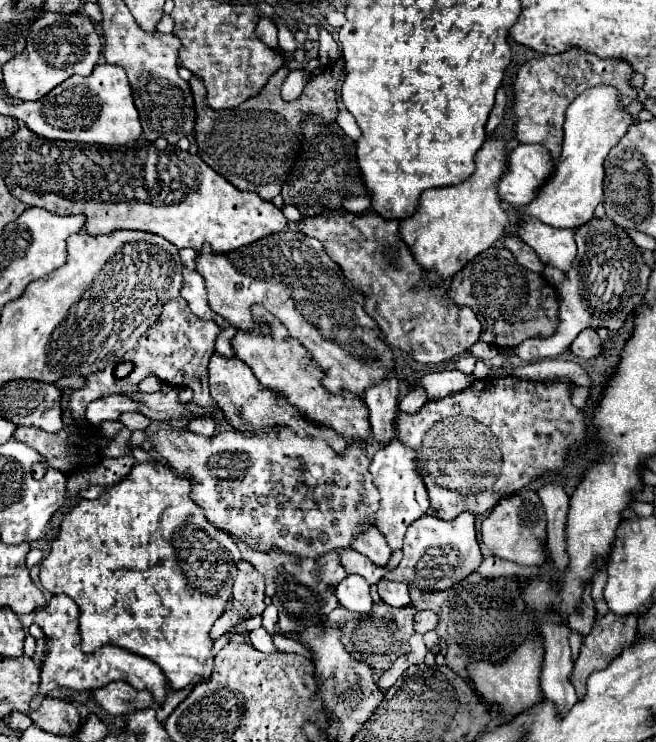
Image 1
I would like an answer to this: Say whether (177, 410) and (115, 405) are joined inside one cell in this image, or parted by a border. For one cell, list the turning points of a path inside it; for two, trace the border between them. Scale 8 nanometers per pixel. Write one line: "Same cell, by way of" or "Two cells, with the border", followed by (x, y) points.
Two cells, with the border (129, 394), (131, 397), (133, 397), (134, 400), (143, 403), (143, 407), (140, 408), (140, 411)

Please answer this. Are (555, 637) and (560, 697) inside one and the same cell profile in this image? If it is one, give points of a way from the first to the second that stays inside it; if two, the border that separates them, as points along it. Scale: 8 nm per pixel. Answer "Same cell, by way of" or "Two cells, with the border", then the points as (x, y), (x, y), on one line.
Same cell, by way of (552, 667)

